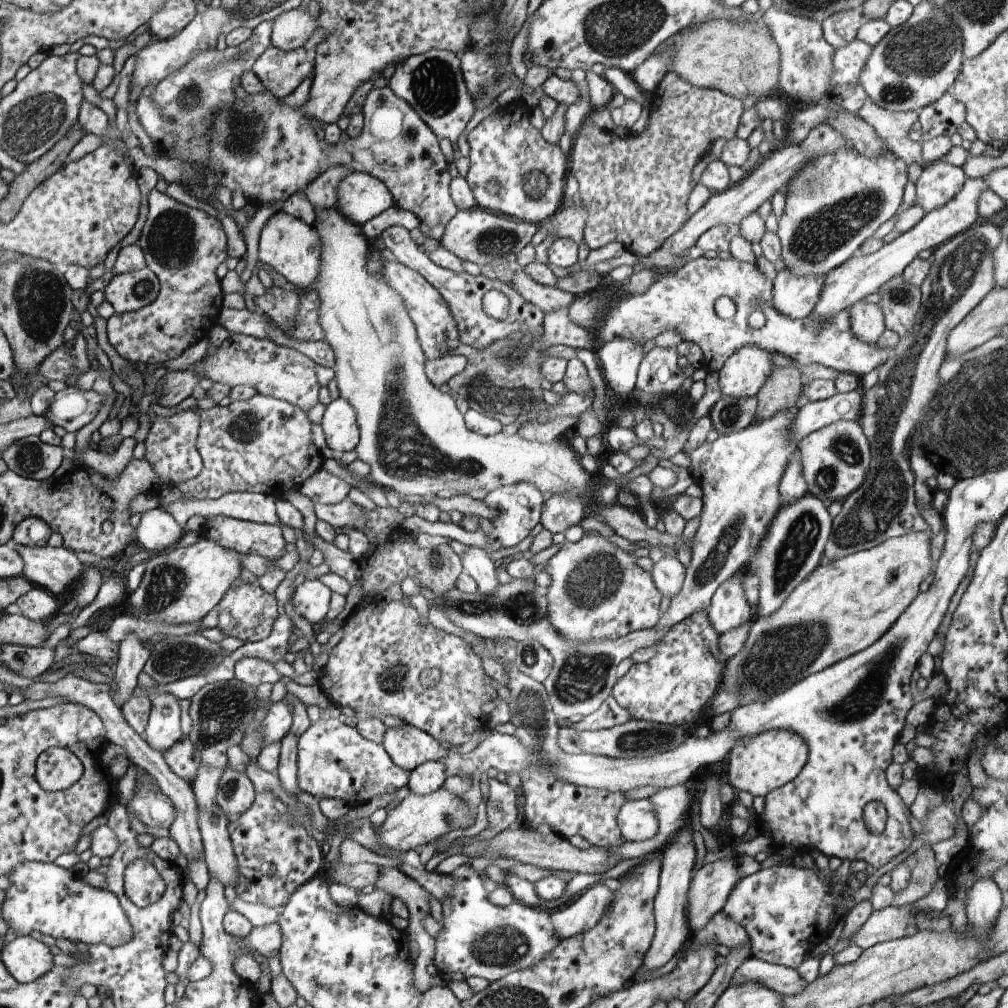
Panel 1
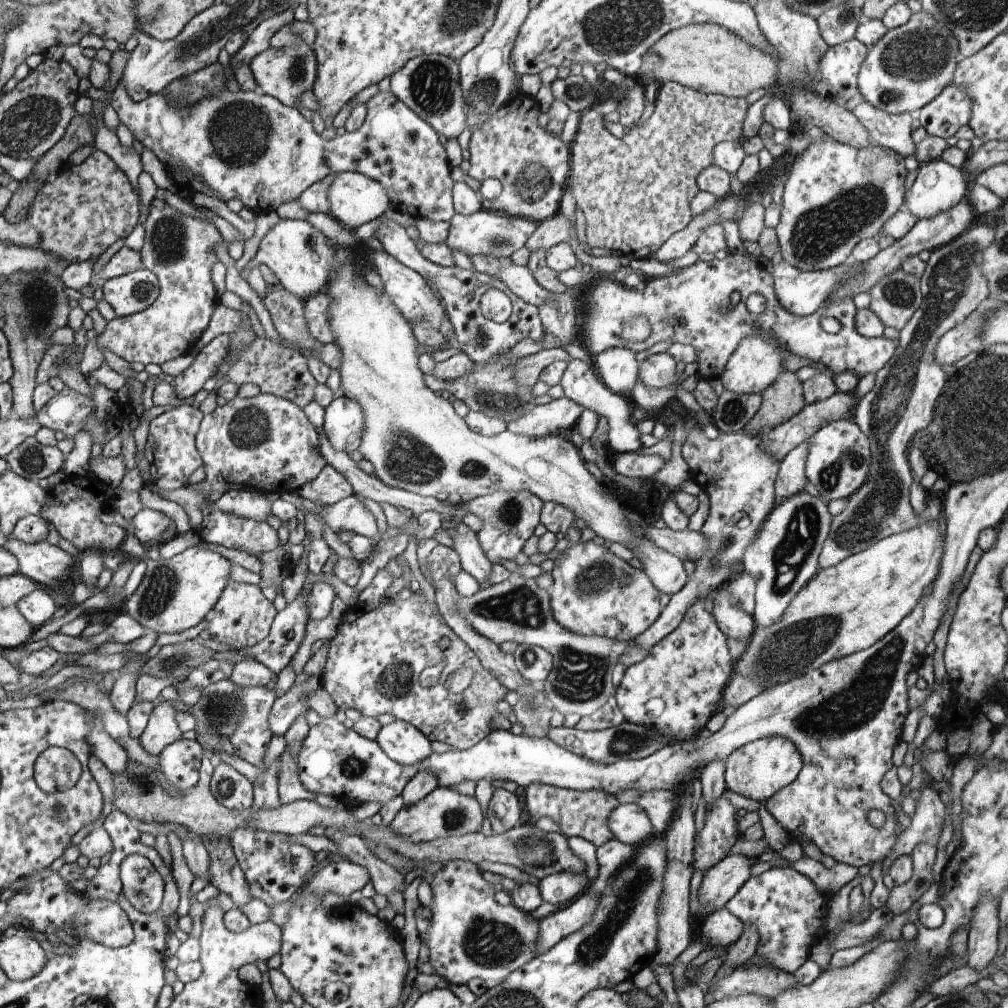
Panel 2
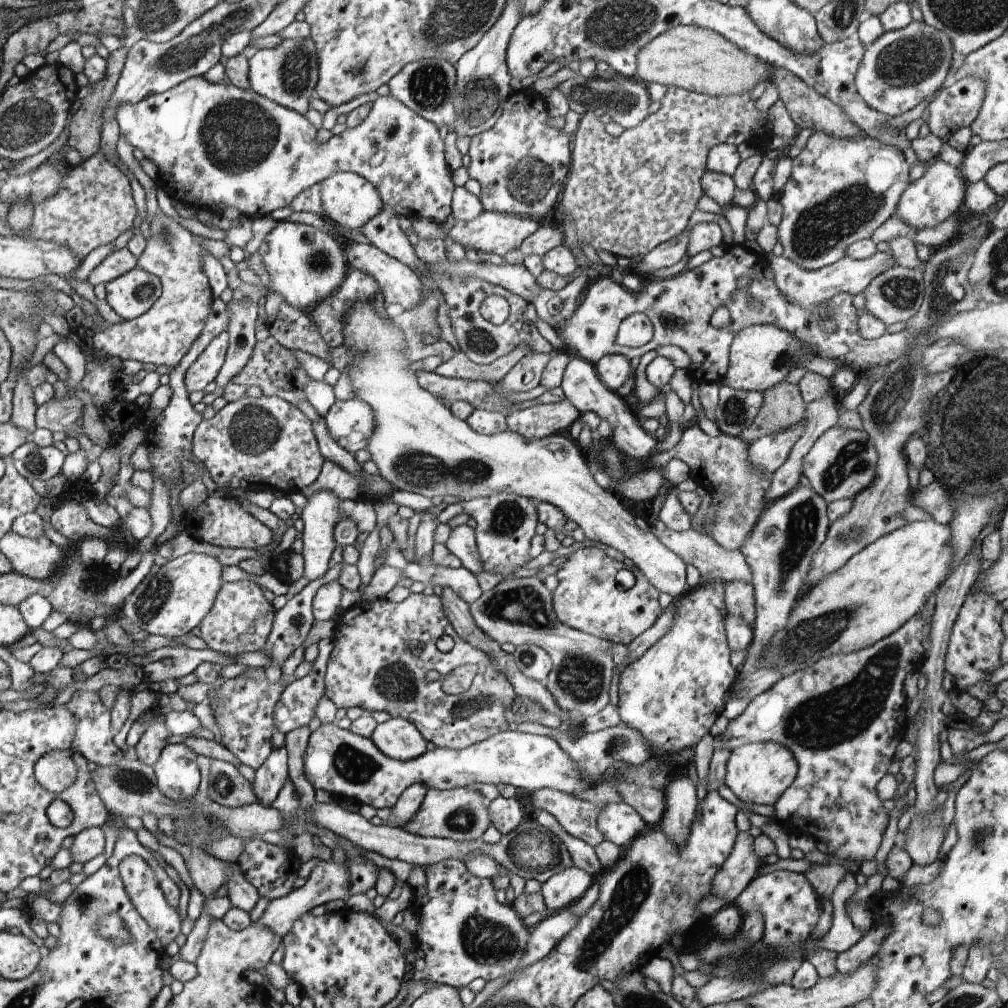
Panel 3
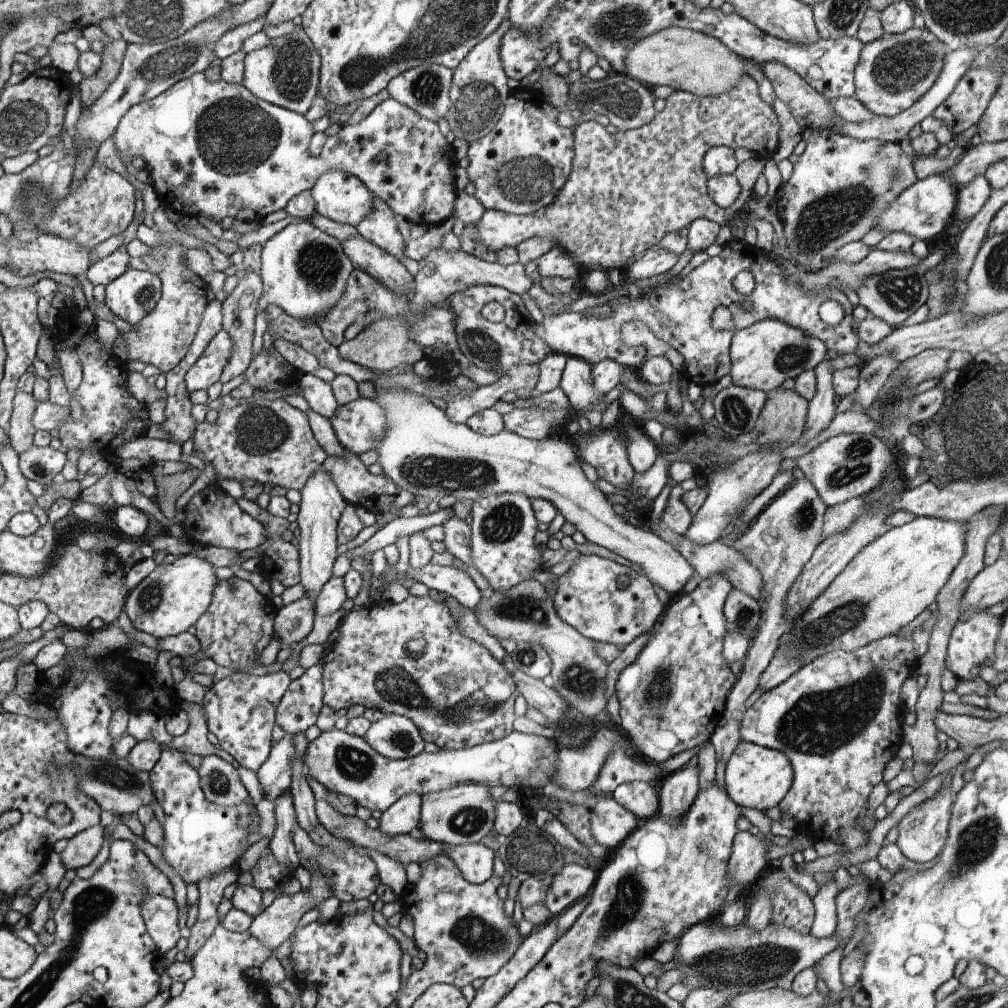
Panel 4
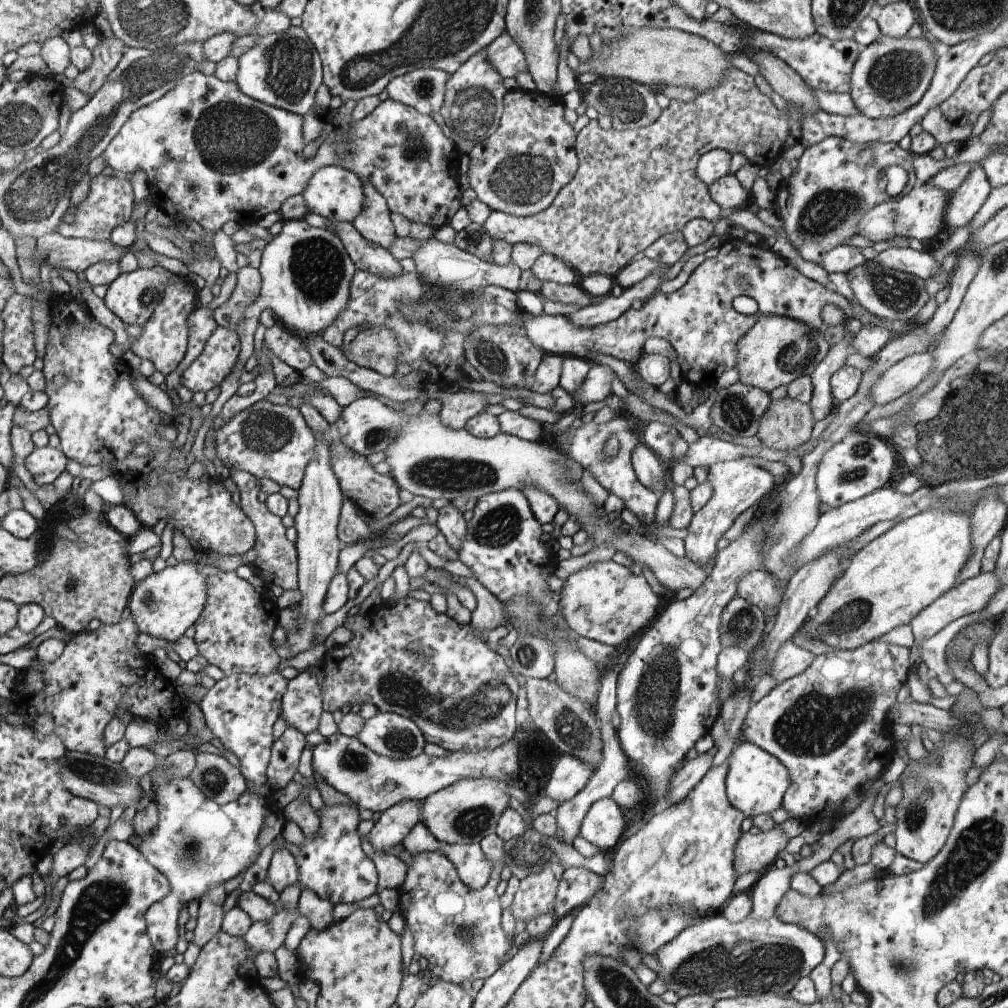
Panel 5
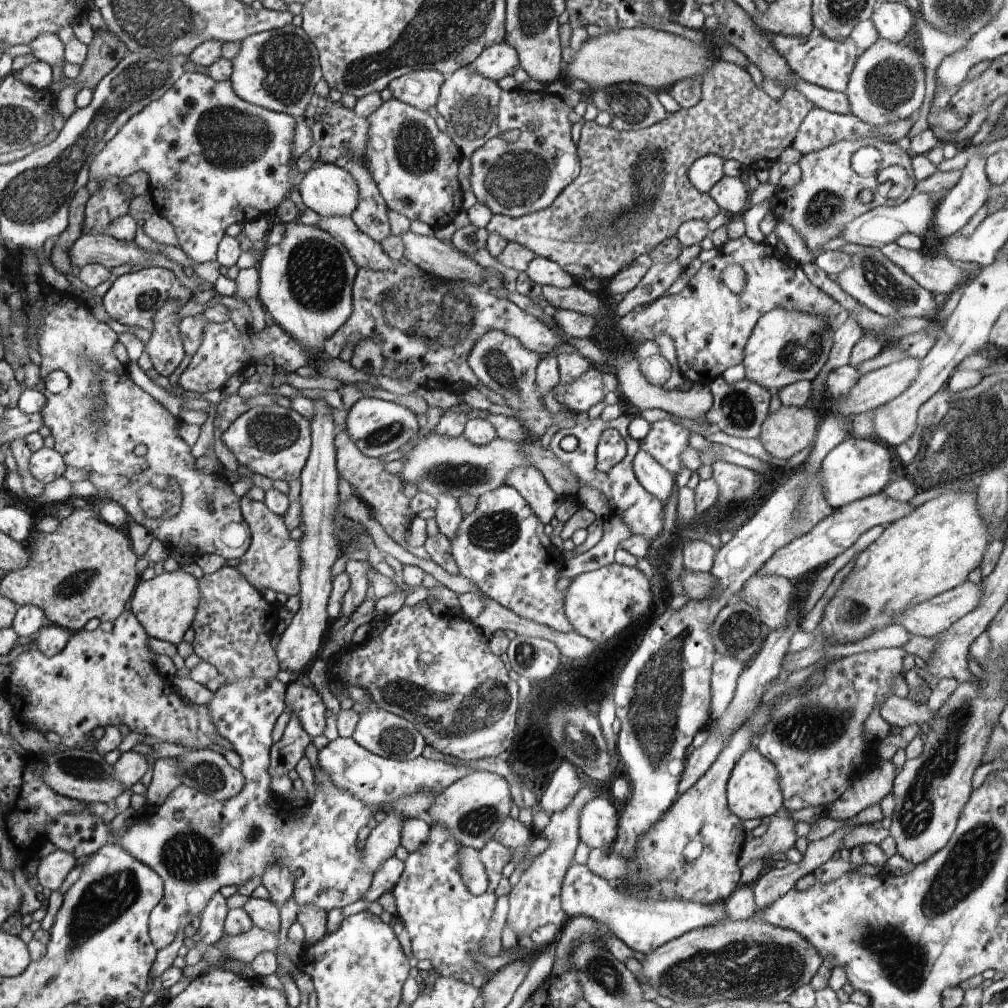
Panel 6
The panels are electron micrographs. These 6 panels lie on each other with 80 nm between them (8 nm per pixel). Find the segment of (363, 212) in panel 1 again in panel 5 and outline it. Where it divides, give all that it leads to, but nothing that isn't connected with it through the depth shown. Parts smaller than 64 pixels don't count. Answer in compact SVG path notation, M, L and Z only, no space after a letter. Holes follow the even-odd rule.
M324 166L312 176L311 183L307 185L305 191L304 202L308 206L308 210L312 213L327 218L329 221L336 220L336 222L350 222L360 216L366 206L366 191L363 189L363 181L356 172L344 169L337 166Z

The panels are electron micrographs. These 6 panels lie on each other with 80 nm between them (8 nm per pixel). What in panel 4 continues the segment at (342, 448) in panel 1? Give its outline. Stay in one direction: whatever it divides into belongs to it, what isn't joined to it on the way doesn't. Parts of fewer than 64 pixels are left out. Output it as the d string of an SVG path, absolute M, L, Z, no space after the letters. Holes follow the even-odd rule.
M358 397L348 404L339 405L335 414L332 414L329 419L339 443L350 453L357 455L366 450L374 450L386 435L387 416L385 410L376 400L369 398Z

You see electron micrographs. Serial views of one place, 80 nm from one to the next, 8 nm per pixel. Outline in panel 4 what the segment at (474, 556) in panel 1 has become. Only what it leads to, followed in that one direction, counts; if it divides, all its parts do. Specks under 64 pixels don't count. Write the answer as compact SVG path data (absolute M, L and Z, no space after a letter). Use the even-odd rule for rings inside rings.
M453 515L444 524L446 550L462 563L474 566L471 549L471 526Z

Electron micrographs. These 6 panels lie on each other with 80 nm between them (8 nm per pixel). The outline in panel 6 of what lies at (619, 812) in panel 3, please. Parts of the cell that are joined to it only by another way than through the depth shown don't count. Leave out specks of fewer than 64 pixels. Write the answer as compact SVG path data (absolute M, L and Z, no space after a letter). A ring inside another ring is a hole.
M595 797L586 802L580 810L578 818L578 834L580 841L590 849L603 849L616 840L616 828L618 828L619 805Z

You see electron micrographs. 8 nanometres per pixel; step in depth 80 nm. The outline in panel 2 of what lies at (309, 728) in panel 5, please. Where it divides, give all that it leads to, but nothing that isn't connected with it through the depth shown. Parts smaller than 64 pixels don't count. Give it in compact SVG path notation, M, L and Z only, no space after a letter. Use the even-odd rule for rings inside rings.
M323 672L318 675L312 675L302 684L293 685L286 694L282 697L278 697L272 705L272 708L269 712L269 725L271 731L276 736L284 736L290 730L292 724L295 723L296 719L299 719L299 716L305 715L307 711L310 710L306 696L310 694L310 692L315 691L321 686L321 676Z

